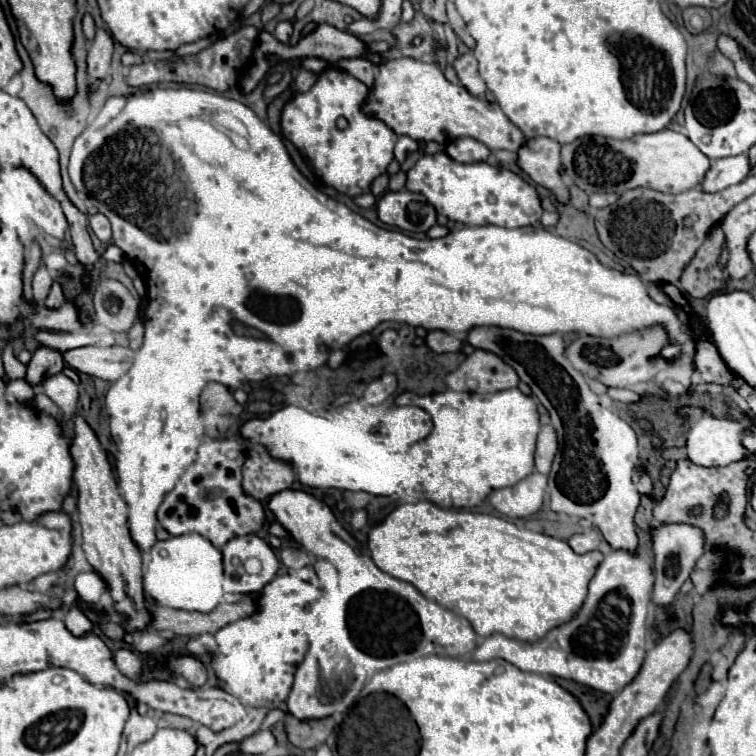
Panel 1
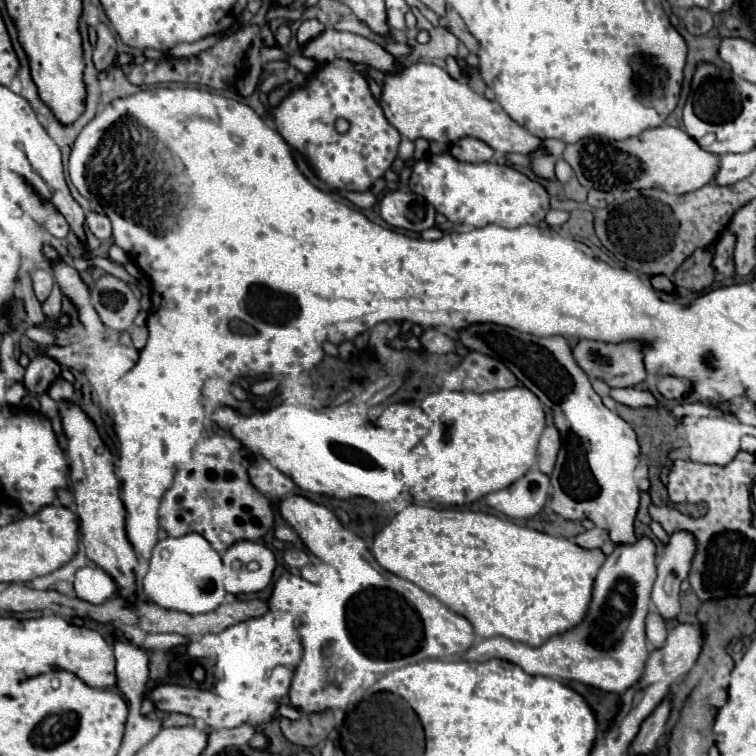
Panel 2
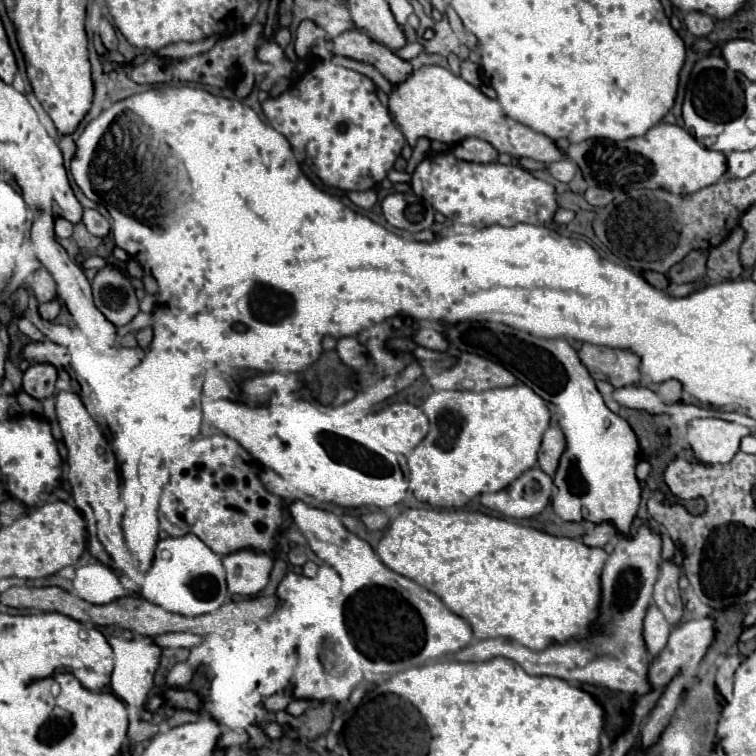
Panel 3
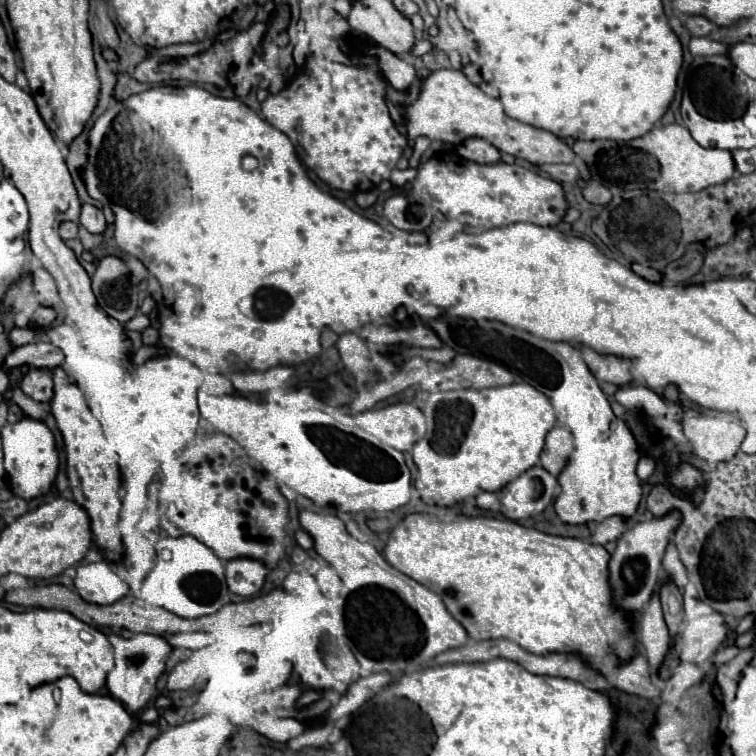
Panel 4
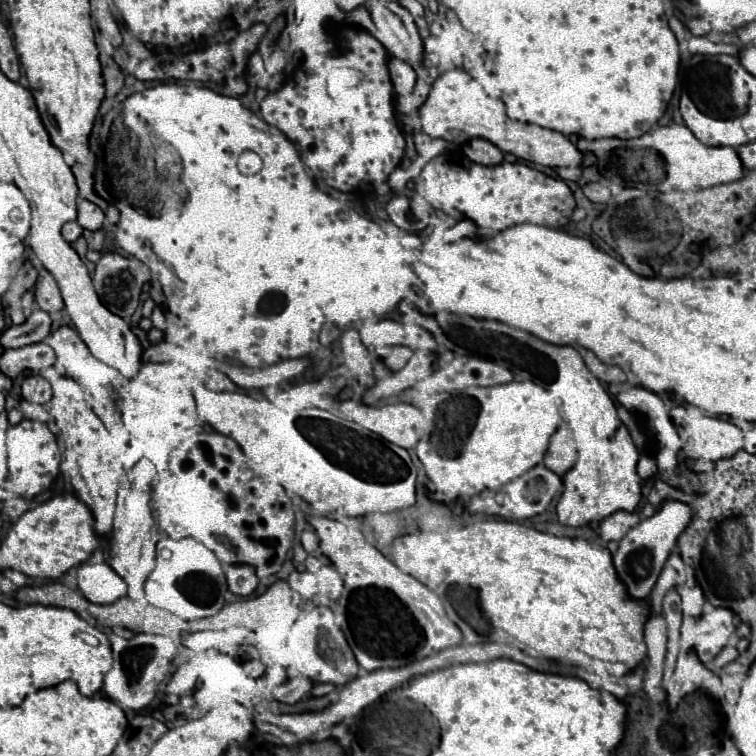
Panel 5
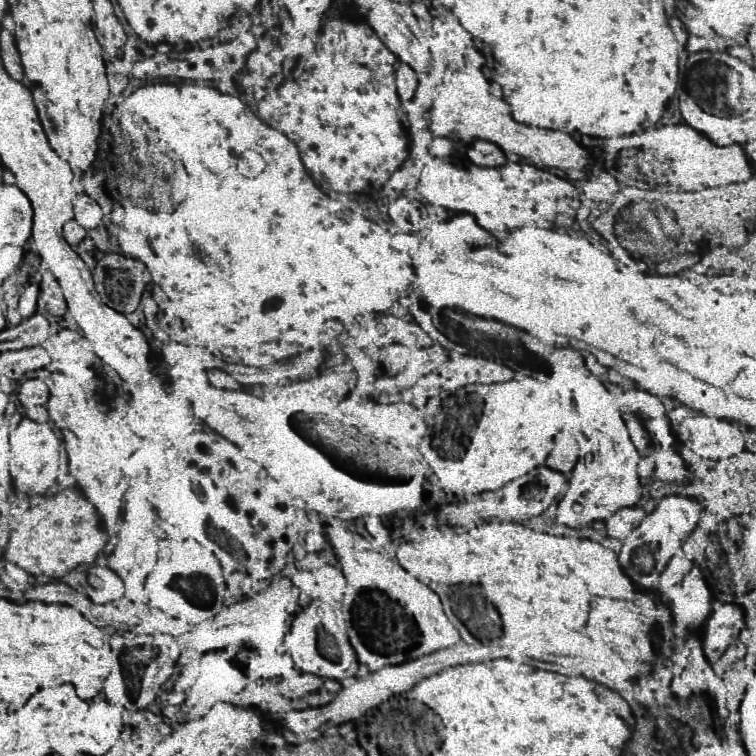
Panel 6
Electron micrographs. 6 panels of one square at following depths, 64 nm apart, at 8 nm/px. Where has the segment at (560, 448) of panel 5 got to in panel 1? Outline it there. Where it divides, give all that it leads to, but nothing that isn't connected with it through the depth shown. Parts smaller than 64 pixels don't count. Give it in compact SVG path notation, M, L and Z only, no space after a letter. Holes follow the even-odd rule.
M550 424L542 426L542 430L538 434L538 446L536 446L536 470L540 474L550 472L556 448L558 448L558 440L556 440L554 428Z

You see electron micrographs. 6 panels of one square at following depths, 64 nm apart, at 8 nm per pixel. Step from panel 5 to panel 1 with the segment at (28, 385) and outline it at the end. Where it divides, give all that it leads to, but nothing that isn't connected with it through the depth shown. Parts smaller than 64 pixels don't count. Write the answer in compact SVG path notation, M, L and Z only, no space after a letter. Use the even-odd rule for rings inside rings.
M38 348L32 354L32 360L28 362L28 372L26 372L26 382L30 386L40 386L48 376L60 374L64 368L62 354L52 348Z

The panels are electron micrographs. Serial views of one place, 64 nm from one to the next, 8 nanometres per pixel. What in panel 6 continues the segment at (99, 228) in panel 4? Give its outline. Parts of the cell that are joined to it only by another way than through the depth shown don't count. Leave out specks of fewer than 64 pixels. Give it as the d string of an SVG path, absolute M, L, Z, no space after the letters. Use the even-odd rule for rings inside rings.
M84 192L74 194L74 198L72 198L72 208L74 208L74 220L76 220L82 228L92 230L92 228L98 228L98 226L100 226L102 212L100 212L98 204L96 204L94 200L90 200Z

